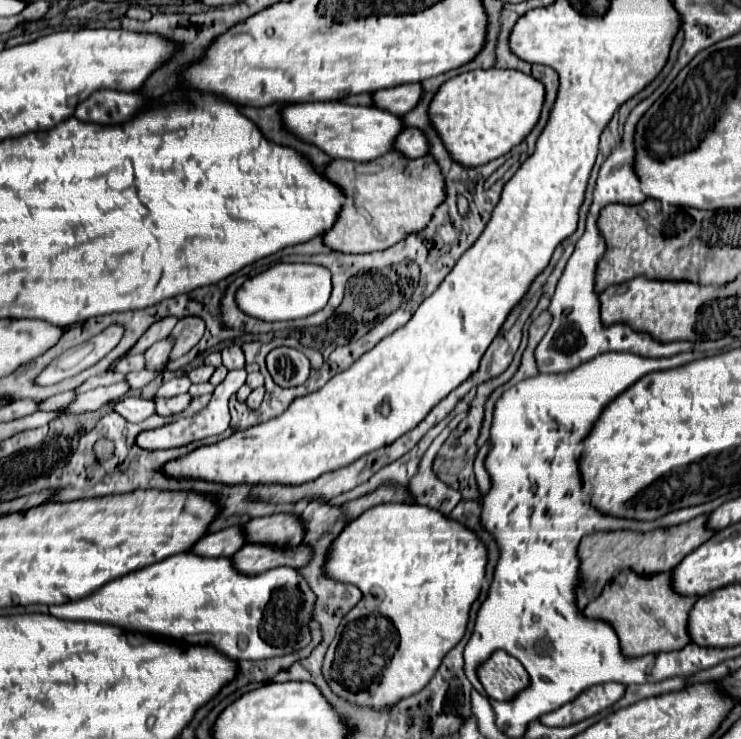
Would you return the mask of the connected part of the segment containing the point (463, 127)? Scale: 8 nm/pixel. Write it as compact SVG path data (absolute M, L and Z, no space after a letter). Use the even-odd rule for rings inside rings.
M472 70L444 82L430 104L430 120L462 166L482 166L508 154L536 126L546 100L544 84L518 70Z

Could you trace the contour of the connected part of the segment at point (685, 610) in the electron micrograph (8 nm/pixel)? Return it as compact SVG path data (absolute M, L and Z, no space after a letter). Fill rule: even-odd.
M620 570L602 590L602 594L584 608L588 618L600 618L616 628L622 652L628 656L644 656L650 652L680 650L690 644L688 614L698 596L682 596L672 588L672 570L642 576L634 570Z

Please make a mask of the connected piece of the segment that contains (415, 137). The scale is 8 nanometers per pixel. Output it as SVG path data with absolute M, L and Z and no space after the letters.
M406 128L398 136L396 150L402 150L406 158L420 158L420 156L428 154L430 146L428 146L426 134L420 128Z

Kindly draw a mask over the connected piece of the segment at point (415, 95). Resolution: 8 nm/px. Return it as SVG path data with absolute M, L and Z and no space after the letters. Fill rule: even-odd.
M402 84L386 90L378 90L374 94L376 106L386 106L386 110L394 110L398 116L408 114L414 110L422 98L422 84Z

